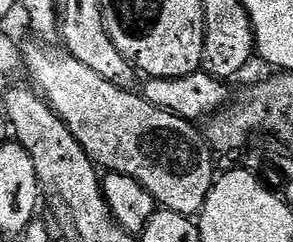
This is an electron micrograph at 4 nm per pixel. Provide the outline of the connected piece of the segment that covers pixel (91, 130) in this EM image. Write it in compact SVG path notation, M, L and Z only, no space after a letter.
M25 43L22 48L27 75L32 75L37 85L32 84L40 96L62 118L93 164L109 173L136 179L160 208L199 217L218 176L212 161L214 151L205 133L193 121L183 120L153 104L138 102L135 91L106 82L102 74L82 66L67 50L35 43Z

